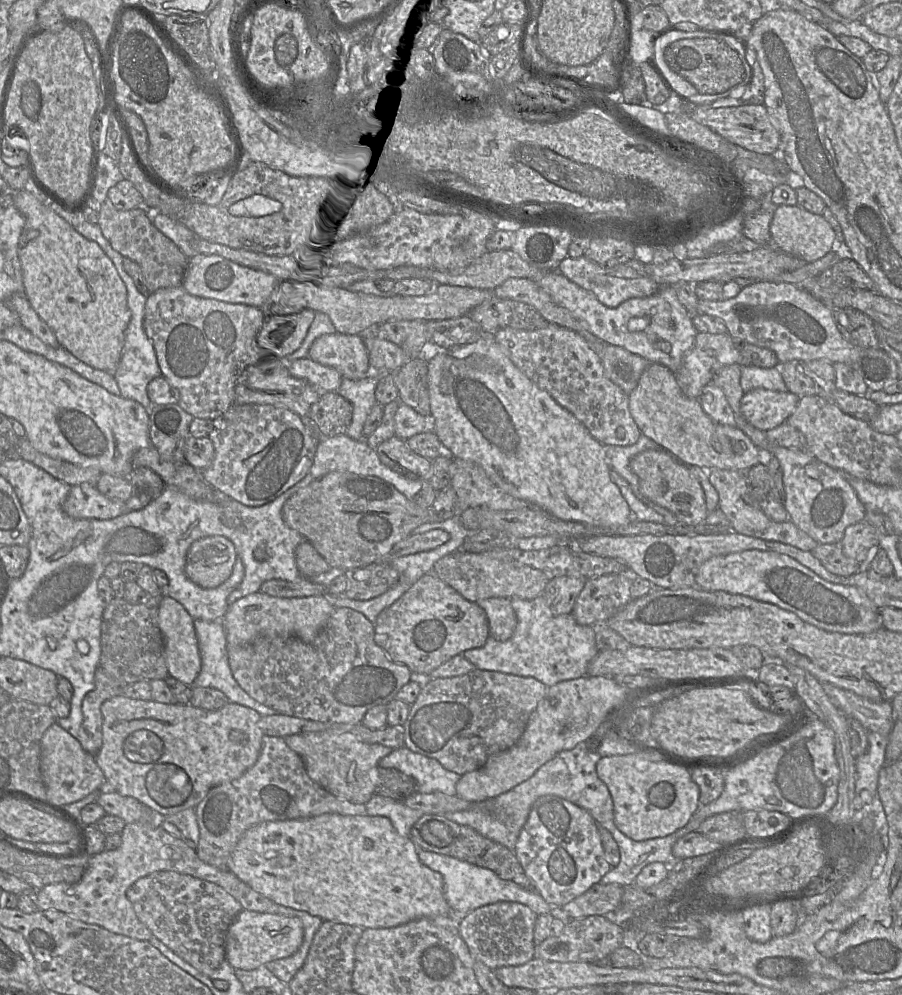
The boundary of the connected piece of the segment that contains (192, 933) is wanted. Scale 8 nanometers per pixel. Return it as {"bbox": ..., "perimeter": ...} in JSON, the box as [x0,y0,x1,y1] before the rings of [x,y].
{"bbox":[126,871,243,975],"perimeter":[[[157,871],[138,879],[126,896],[153,936],[202,974],[210,975],[226,961],[226,933],[243,908],[221,886],[175,871]]]}

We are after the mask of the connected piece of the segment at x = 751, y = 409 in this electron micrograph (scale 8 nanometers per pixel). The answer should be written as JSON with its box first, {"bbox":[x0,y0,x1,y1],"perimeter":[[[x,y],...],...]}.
{"bbox":[740,388,799,432],"perimeter":[[[757,388],[744,394],[740,410],[749,424],[767,432],[787,421],[794,413],[799,399],[789,391]]]}

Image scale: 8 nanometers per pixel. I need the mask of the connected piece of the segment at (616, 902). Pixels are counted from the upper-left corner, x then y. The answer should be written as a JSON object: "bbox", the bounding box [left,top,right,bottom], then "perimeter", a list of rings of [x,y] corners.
{"bbox":[562,884,624,918],"perimeter":[[[619,884],[593,885],[588,891],[562,906],[562,909],[572,918],[587,916],[604,916],[615,911],[621,903],[624,887]]]}

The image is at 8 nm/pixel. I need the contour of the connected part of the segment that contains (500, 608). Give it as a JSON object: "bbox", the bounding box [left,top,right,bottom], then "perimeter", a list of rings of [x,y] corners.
{"bbox":[476,597,517,642],"perimeter":[[[492,597],[476,603],[486,614],[489,635],[502,642],[511,638],[517,625],[517,616],[511,605],[511,599]]]}

